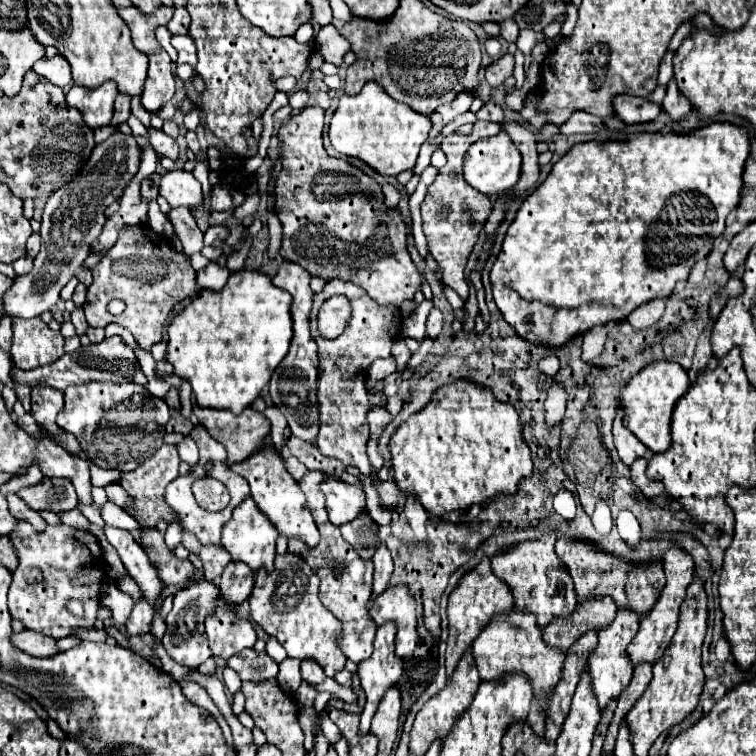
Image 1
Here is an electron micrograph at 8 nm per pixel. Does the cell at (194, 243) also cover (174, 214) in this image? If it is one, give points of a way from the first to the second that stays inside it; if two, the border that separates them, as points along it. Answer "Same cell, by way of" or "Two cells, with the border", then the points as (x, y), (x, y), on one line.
Same cell, by way of (185, 231)

